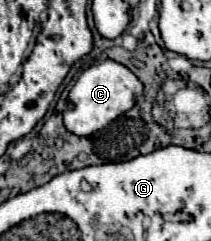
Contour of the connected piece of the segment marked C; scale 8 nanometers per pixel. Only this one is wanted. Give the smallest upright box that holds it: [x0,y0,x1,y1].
[64,59,142,137]

